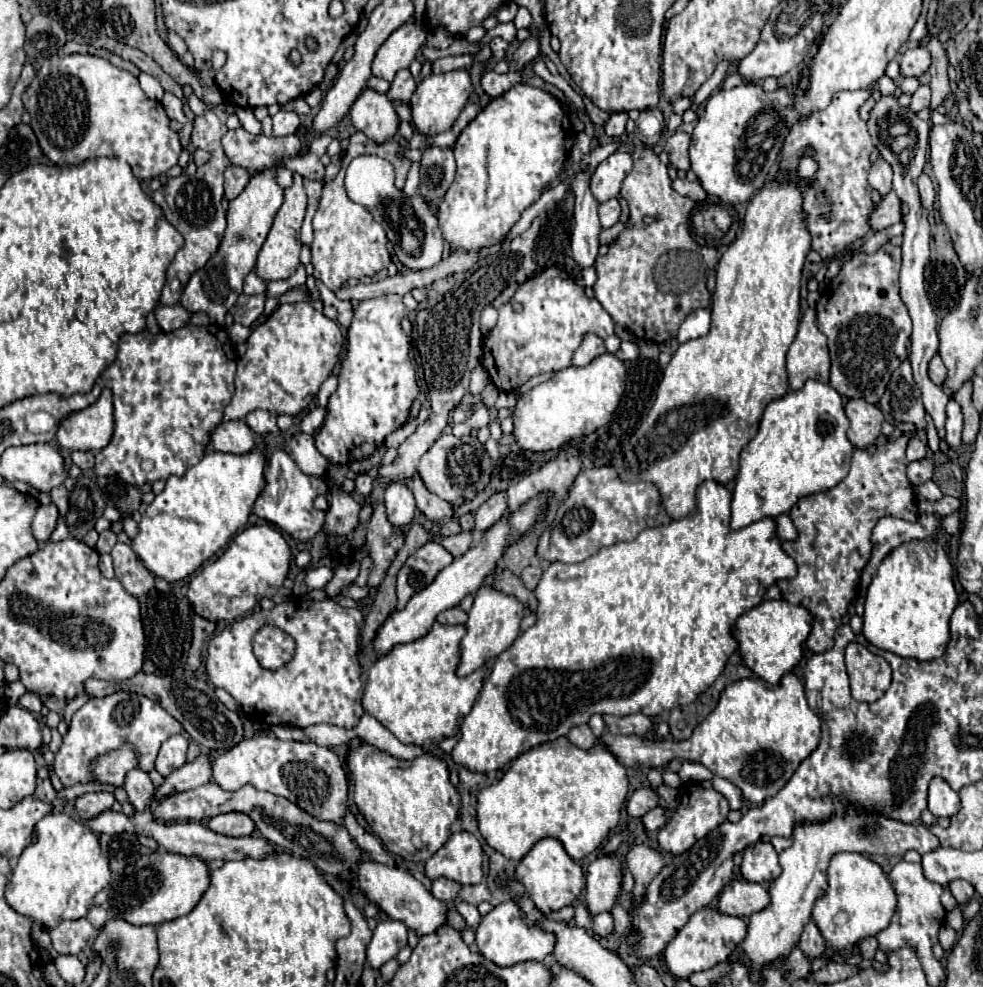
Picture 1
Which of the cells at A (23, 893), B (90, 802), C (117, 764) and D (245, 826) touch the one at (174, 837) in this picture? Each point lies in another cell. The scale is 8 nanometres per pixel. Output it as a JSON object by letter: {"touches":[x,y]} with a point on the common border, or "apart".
{"A":{"touches":[90,828]},"B":{"touches":[97,814]},"C":"apart","D":{"touches":[224,834]}}

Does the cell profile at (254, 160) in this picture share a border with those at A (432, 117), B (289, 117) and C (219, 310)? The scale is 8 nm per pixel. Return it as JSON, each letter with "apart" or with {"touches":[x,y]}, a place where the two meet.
{"A":"apart","B":{"touches":[284,135]},"C":{"touches":[264,169]}}

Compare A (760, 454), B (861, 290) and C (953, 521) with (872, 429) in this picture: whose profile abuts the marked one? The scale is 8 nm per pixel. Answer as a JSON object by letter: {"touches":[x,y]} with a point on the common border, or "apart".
{"A":{"touches":[849,425]},"B":{"touches":[864,400]},"C":"apart"}

